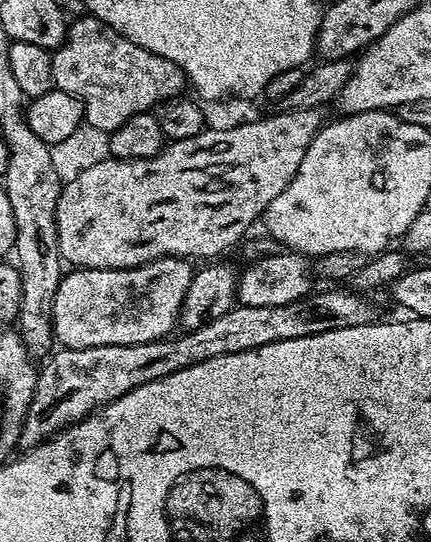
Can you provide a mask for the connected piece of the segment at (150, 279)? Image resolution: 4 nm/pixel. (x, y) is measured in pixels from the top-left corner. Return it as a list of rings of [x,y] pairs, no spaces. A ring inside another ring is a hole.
[[[160,257],[147,265],[132,269],[80,269],[72,268],[64,272],[53,299],[51,325],[55,328],[56,342],[65,349],[88,349],[106,345],[132,345],[162,341],[179,323],[179,312],[189,283],[193,276],[190,260],[177,257]]]

